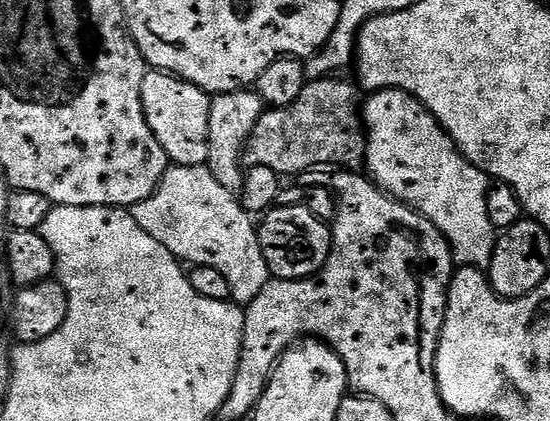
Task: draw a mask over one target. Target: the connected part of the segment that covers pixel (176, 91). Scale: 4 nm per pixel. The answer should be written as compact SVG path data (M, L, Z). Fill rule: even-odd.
M149 69L143 79L141 102L147 127L151 127L151 135L159 139L159 147L163 147L172 164L187 167L206 164L211 119L210 94L173 73L164 73L162 69Z

